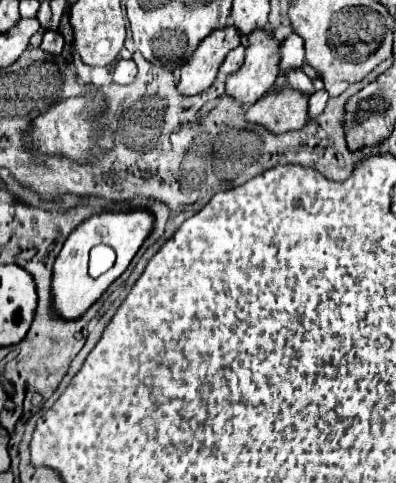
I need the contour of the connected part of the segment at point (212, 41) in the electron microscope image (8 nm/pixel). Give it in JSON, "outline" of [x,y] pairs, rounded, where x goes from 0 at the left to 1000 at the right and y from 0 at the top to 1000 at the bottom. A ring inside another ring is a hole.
{"outline":[[[566,54],[525,70],[485,120],[455,141],[449,186],[475,199],[515,190],[545,166],[551,141],[566,128],[571,112],[606,91],[611,70],[596,54]]]}

